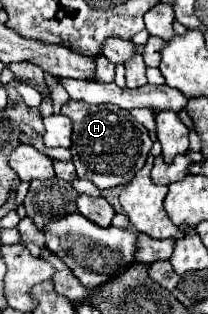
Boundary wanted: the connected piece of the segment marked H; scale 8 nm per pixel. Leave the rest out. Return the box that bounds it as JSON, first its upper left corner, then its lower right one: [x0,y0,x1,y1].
[61,100,151,190]

